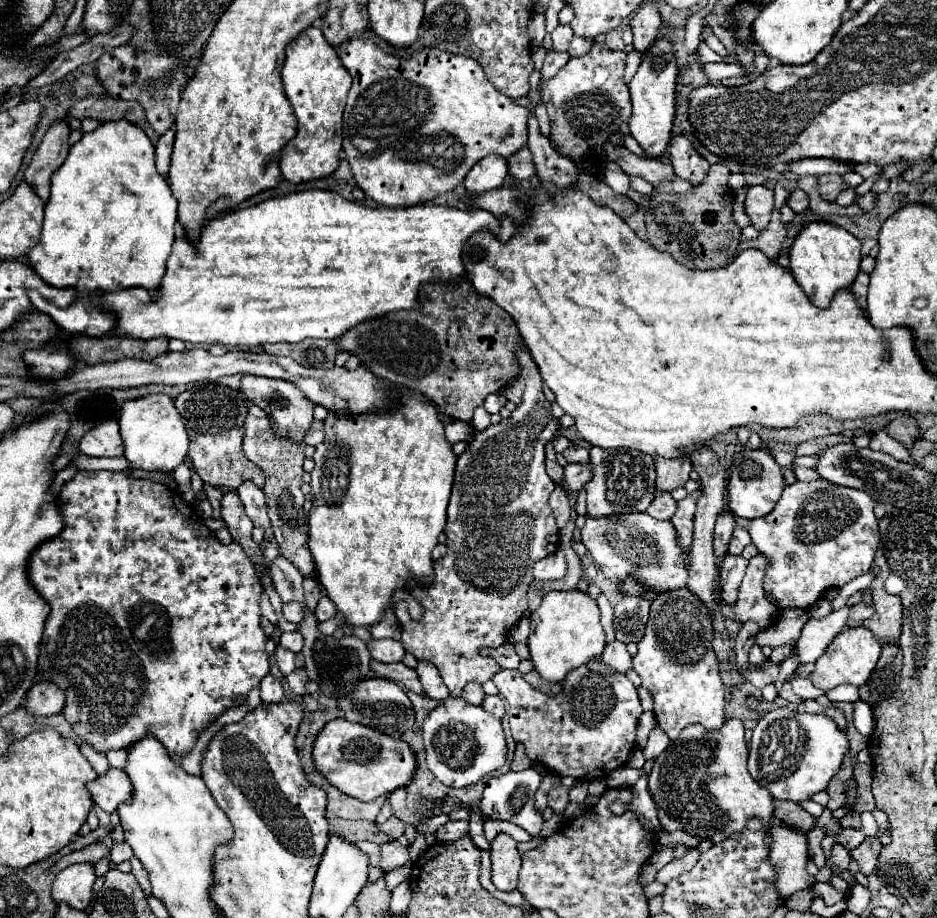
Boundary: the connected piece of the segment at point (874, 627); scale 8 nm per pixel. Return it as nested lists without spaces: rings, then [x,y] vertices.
[[[881,551],[874,559],[874,565],[879,568],[878,575],[874,577],[870,591],[872,591],[872,603],[874,603],[874,617],[870,621],[864,621],[864,627],[868,627],[882,643],[896,641],[900,637],[900,625],[902,625],[902,603],[898,595],[886,593],[884,582],[891,572],[885,556]]]

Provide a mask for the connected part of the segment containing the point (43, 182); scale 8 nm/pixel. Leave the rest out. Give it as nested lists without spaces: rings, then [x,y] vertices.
[[[64,121],[54,123],[46,131],[46,135],[40,143],[40,149],[34,153],[34,159],[24,173],[24,181],[34,189],[34,193],[42,199],[42,203],[46,203],[50,197],[52,173],[68,157],[68,149],[70,149],[68,135],[70,135],[70,127]]]

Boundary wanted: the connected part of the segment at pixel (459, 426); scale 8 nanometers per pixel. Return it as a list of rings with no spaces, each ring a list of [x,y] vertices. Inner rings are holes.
[[[448,421],[446,423],[446,439],[450,443],[458,443],[458,441],[470,441],[474,437],[474,429],[468,423],[462,421]]]

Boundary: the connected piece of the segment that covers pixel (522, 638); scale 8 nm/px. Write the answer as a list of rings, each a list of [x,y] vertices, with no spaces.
[[[530,614],[524,616],[510,631],[510,640],[513,642],[527,642],[530,634]]]

